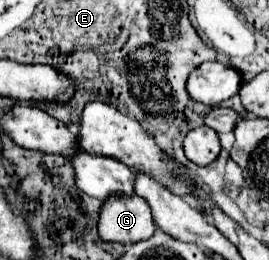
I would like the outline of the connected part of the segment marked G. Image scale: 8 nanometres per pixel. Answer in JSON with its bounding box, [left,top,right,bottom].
[98,198,156,244]

